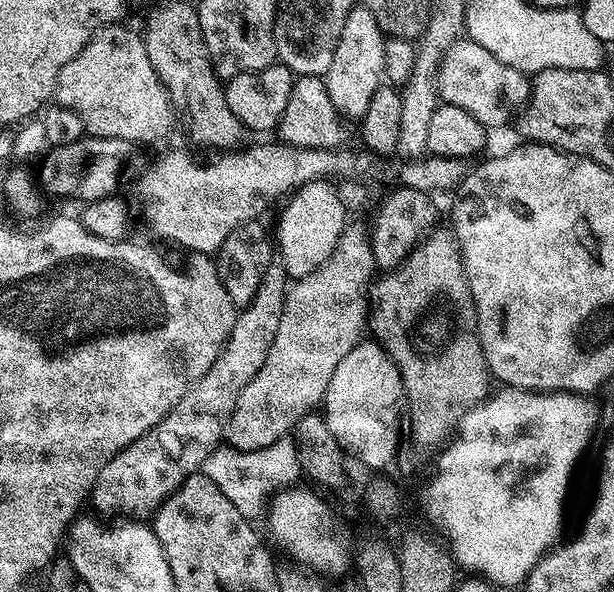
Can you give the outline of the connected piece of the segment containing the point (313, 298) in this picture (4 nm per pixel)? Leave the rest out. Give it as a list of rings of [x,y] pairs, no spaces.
[[[349,224],[346,225],[345,231],[339,236],[331,256],[327,256],[327,260],[323,264],[319,264],[319,268],[315,268],[315,272],[296,279],[290,285],[289,293],[286,294],[285,303],[283,304],[283,316],[279,320],[279,332],[275,332],[275,340],[271,340],[271,352],[267,352],[267,360],[263,360],[263,368],[259,368],[259,372],[255,372],[255,376],[251,376],[251,384],[247,384],[247,388],[243,388],[243,392],[239,392],[239,400],[235,404],[235,412],[229,418],[227,440],[233,448],[253,450],[263,449],[265,445],[275,444],[281,437],[292,435],[296,431],[299,420],[303,420],[307,415],[314,413],[324,403],[325,393],[331,384],[331,376],[335,376],[335,368],[339,368],[339,360],[343,360],[343,356],[347,356],[347,352],[351,352],[351,348],[355,348],[358,342],[362,341],[364,334],[361,333],[364,330],[366,333],[367,319],[371,314],[371,287],[374,285],[377,273],[378,269],[375,256],[373,255],[370,231],[366,227],[364,230],[361,226]]]

